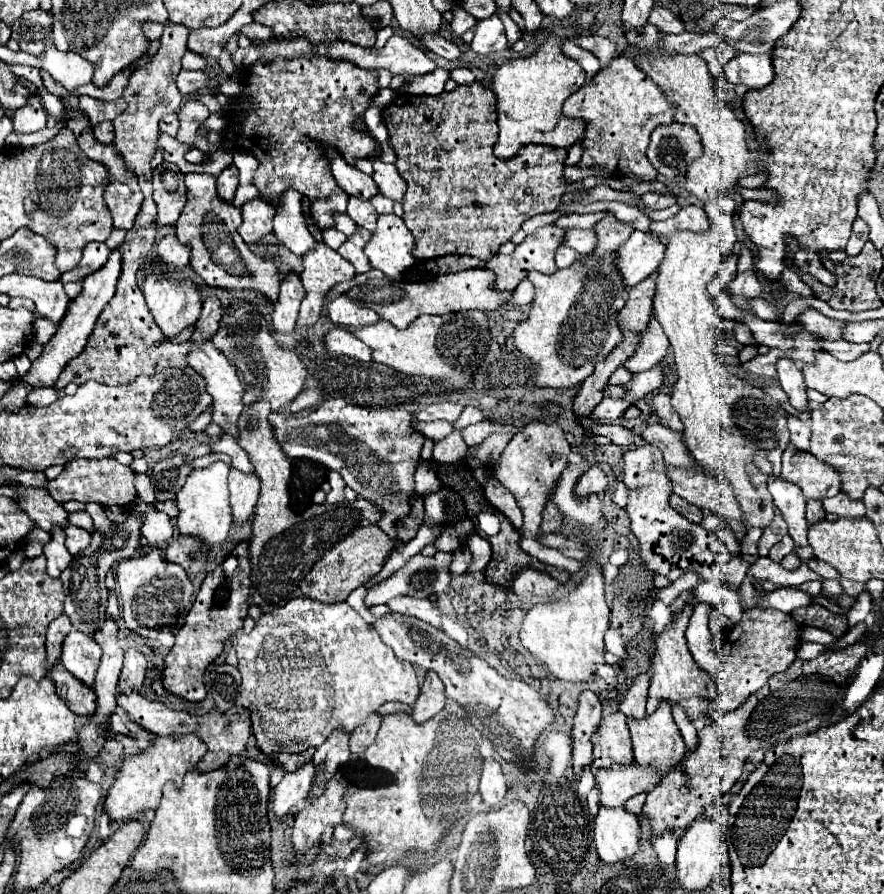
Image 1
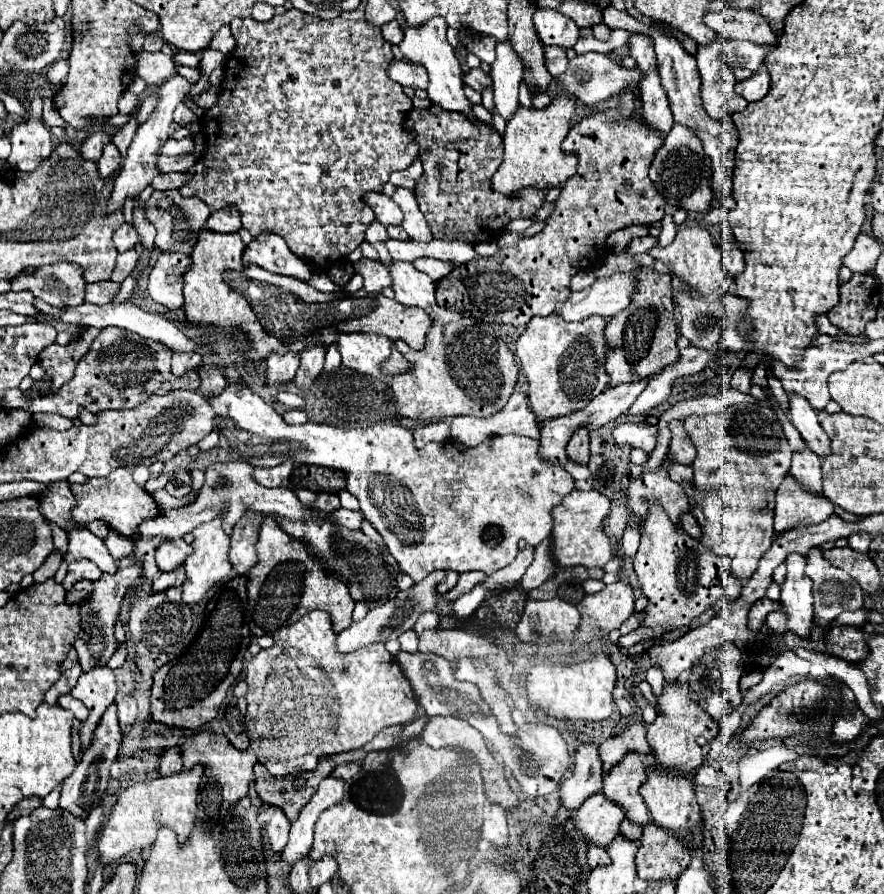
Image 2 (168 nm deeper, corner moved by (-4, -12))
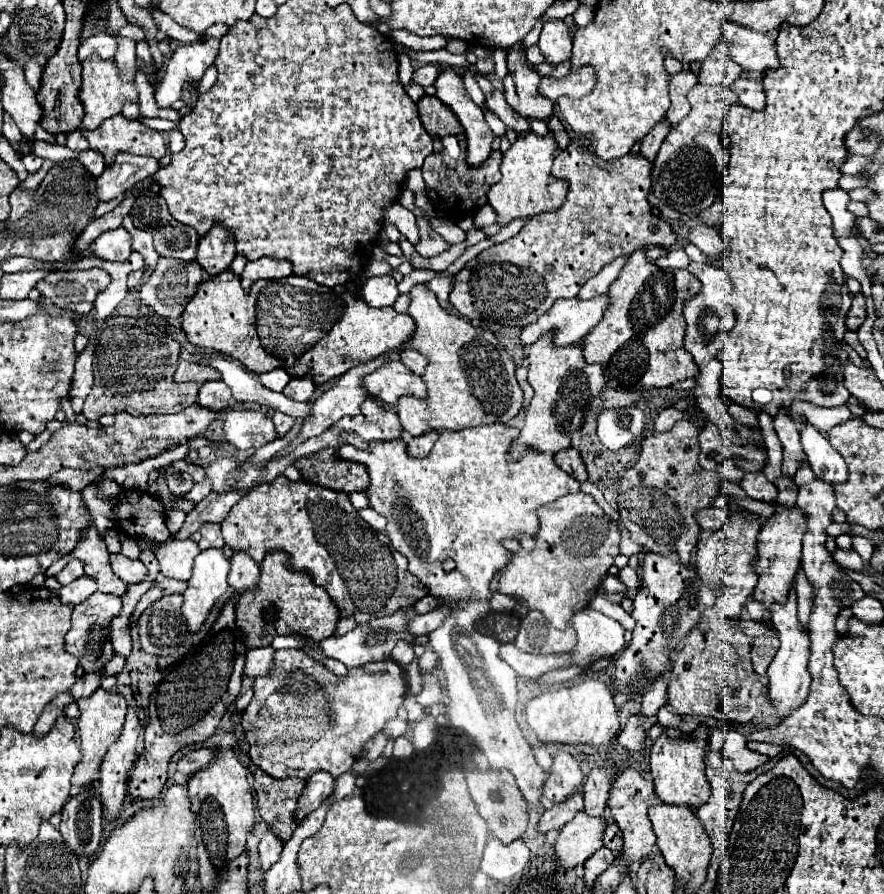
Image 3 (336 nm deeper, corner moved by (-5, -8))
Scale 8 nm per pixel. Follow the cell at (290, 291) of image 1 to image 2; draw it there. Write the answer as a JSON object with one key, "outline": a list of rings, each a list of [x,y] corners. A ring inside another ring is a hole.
{"outline":[[[270,353],[266,357],[266,363],[268,363],[266,381],[270,385],[276,385],[276,383],[286,383],[286,381],[294,379],[296,369],[298,369],[298,361],[300,361],[298,353],[284,353],[284,355]]]}

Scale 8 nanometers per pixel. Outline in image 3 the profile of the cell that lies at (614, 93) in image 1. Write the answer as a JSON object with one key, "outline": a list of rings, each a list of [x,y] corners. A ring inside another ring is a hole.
{"outline":[[[571,141],[565,151],[555,157],[551,175],[555,179],[565,179],[569,183],[567,199],[555,213],[541,213],[541,217],[531,217],[525,227],[511,239],[485,249],[481,255],[471,259],[461,273],[455,275],[455,287],[451,291],[451,305],[459,315],[477,321],[495,321],[505,327],[523,327],[537,321],[543,313],[551,309],[557,299],[573,299],[579,295],[581,287],[595,277],[613,259],[631,255],[643,247],[671,247],[677,243],[677,235],[670,225],[651,212],[647,193],[651,189],[651,163],[641,155],[625,155],[619,161],[599,161],[579,141]]]}

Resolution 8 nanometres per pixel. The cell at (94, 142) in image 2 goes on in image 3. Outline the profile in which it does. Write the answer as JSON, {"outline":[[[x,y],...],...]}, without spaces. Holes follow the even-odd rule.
{"outline":[[[87,149],[87,151],[79,153],[79,163],[91,173],[93,179],[97,179],[103,173],[103,169],[105,169],[103,157],[99,157],[99,153],[95,153],[93,149]]]}

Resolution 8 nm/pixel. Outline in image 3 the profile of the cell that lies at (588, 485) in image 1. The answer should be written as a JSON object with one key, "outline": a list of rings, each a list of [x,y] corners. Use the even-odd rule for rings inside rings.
{"outline":[[[581,491],[567,493],[551,505],[539,507],[537,517],[539,529],[533,535],[535,549],[527,551],[521,547],[519,551],[509,551],[509,559],[501,567],[497,589],[503,595],[523,601],[527,609],[541,611],[553,627],[567,629],[571,617],[591,603],[609,567],[621,553],[619,525],[603,523],[603,519],[607,519],[603,509],[591,495]]]}

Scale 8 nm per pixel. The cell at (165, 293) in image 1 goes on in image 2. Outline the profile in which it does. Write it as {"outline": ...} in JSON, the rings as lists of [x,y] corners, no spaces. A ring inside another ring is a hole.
{"outline":[[[172,351],[172,373],[182,375],[182,373],[186,373],[186,369],[196,369],[200,359],[202,359],[202,355],[198,351],[192,351],[192,353]]]}

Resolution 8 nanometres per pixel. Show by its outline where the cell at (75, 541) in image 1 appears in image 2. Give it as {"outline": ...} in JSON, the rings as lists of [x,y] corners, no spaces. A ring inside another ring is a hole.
{"outline":[[[80,559],[80,561],[74,561],[70,563],[68,567],[68,575],[64,579],[64,589],[70,589],[70,585],[74,585],[74,581],[78,579],[98,579],[102,575],[102,571],[98,569],[98,565],[94,565],[94,561],[88,561],[88,559]]]}

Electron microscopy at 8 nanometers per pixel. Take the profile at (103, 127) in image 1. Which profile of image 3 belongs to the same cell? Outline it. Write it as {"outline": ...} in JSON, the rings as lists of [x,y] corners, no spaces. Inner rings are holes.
{"outline":[[[119,155],[115,157],[115,165],[107,167],[97,181],[97,197],[99,201],[115,199],[127,189],[135,187],[139,181],[151,177],[159,169],[159,161],[153,157],[135,157],[135,155]]]}

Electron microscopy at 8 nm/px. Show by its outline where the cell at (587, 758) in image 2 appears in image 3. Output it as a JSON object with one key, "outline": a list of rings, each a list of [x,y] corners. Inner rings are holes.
{"outline":[[[575,793],[571,801],[565,801],[563,805],[553,805],[553,809],[545,811],[541,815],[541,821],[537,823],[537,831],[543,835],[547,831],[561,831],[561,827],[569,823],[575,817],[575,813],[579,813],[581,809],[583,809],[583,797],[581,793]]]}

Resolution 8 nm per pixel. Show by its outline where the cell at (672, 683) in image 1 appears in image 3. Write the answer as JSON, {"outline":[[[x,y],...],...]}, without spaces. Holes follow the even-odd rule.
{"outline":[[[697,727],[693,731],[693,739],[682,740],[661,735],[651,747],[651,777],[655,783],[655,795],[661,803],[667,805],[687,805],[691,811],[697,811],[701,805],[707,803],[711,795],[711,787],[705,779],[705,751],[709,743],[709,729]]]}

